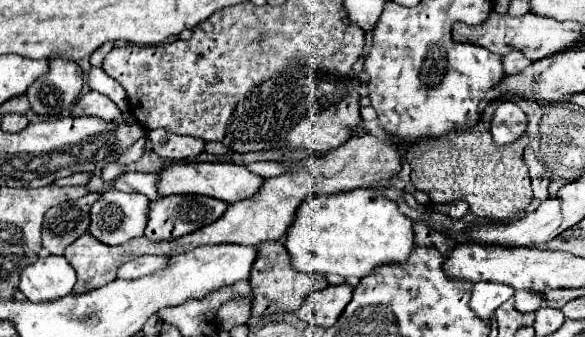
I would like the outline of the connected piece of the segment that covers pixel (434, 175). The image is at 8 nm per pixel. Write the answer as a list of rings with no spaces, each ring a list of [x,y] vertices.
[[[490,102],[476,130],[464,134],[448,134],[440,142],[416,142],[408,148],[406,160],[412,166],[412,182],[426,192],[432,204],[450,204],[466,200],[470,212],[490,220],[512,220],[530,204],[528,168],[522,164],[524,142],[494,146],[490,136],[490,120],[496,102]]]

